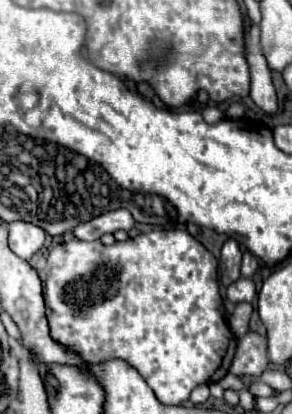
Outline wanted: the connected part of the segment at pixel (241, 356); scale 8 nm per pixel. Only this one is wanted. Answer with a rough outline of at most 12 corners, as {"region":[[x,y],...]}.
{"region":[[238,338],[230,372],[260,376],[268,366],[266,338]]}

